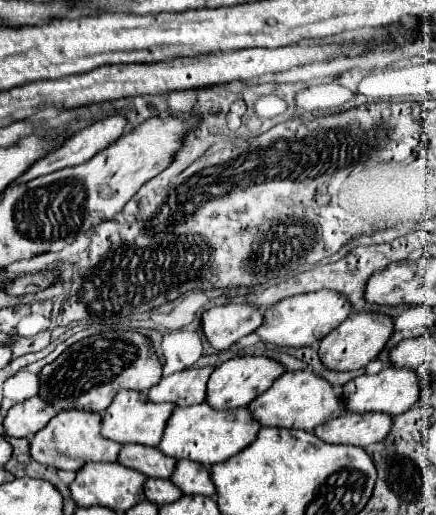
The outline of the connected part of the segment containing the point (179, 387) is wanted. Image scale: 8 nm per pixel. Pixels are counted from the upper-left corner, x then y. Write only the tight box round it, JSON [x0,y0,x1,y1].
[148,367,214,407]

